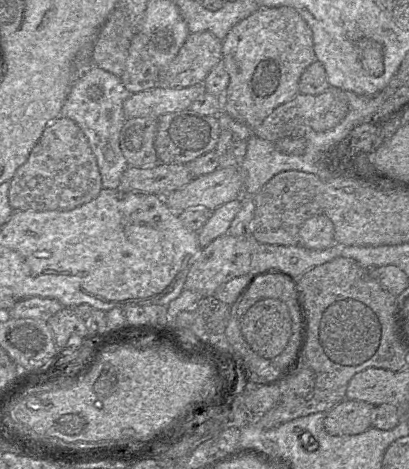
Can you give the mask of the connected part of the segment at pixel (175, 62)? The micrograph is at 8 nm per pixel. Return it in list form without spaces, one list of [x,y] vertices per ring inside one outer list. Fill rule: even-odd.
[[[209,31],[190,33],[175,58],[159,72],[159,84],[169,88],[185,88],[204,82],[209,72],[222,60],[222,40]]]

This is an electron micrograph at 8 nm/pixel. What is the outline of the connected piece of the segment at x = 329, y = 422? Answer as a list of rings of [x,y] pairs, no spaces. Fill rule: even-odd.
[[[345,399],[326,412],[324,428],[334,436],[361,434],[372,427],[373,409],[367,402]]]

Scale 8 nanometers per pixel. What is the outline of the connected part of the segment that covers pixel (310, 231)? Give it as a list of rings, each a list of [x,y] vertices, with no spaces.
[[[324,214],[308,218],[299,229],[299,244],[306,248],[322,250],[334,243],[333,223]]]

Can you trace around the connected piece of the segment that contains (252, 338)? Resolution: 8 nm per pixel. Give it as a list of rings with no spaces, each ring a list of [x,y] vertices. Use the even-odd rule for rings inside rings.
[[[266,298],[252,305],[241,319],[241,333],[258,355],[271,359],[288,345],[291,336],[291,317],[287,305]]]

